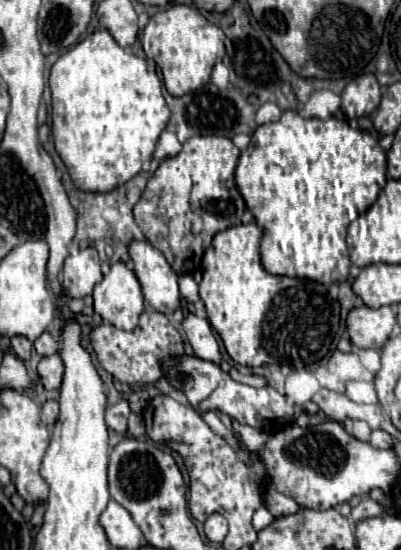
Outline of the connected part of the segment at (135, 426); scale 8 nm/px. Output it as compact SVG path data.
M132 414L130 420L128 420L128 436L134 436L134 438L140 438L144 434L144 422L138 414Z

